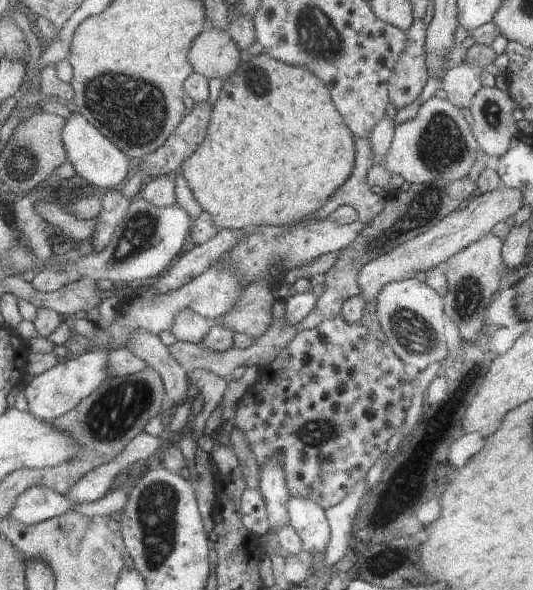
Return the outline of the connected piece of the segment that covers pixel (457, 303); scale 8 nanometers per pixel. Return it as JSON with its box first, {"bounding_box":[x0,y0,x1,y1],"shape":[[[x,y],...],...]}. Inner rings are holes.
{"bounding_box":[443,232,504,343],"shape":[[[490,232],[480,242],[472,244],[466,250],[452,256],[443,266],[449,280],[449,291],[445,296],[445,311],[449,320],[458,327],[460,337],[467,343],[480,333],[491,330],[486,320],[487,310],[502,282],[500,276],[503,273],[503,248],[504,240],[500,240],[498,236],[494,236]]]}

